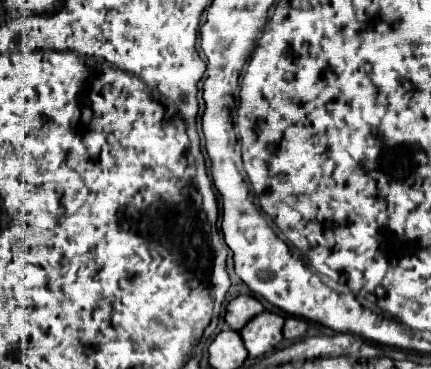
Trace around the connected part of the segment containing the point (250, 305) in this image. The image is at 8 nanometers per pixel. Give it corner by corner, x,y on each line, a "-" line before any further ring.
237,296
229,302
225,320
233,330
241,330
249,320
253,320
257,314
261,314
265,308
263,304
253,296

